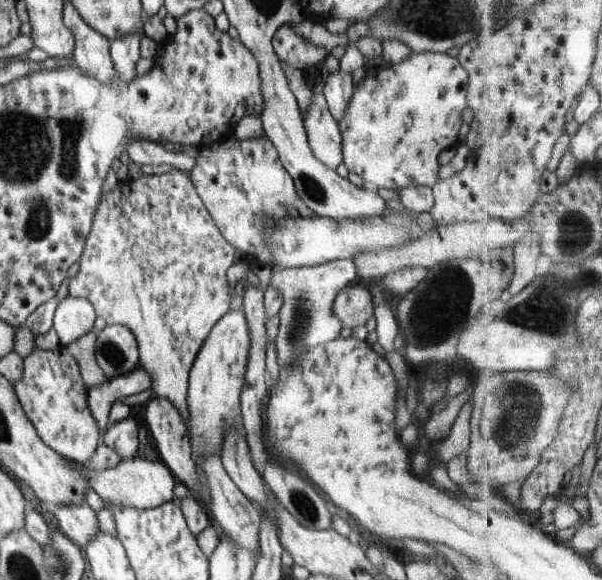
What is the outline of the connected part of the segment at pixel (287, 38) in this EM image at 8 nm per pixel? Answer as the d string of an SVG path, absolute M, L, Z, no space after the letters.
M283 23L275 31L272 45L279 60L303 70L309 65L317 66L329 54L325 48L315 46L309 40L297 35L288 23Z

